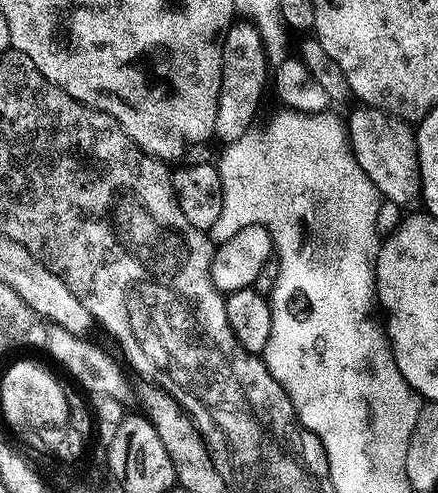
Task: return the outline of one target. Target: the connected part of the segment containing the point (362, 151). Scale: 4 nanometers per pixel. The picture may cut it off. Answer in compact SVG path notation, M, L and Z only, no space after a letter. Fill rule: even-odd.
M357 107L350 117L347 117L347 128L349 131L349 144L353 146L353 154L363 167L367 179L375 183L377 190L381 192L382 198L393 205L409 205L421 196L421 172L417 166L417 139L410 122L403 121L399 117L391 117L381 109L370 109L368 107Z

